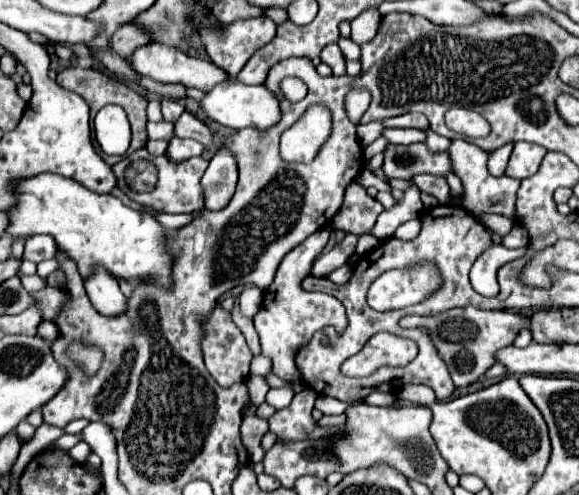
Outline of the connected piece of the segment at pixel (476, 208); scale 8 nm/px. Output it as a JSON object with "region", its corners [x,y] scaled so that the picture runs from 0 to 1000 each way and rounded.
{"region":[[[781,285],[781,297],[774,301],[777,317],[784,321],[784,349],[794,358],[800,372],[801,396],[798,416],[819,438],[826,438],[829,430],[857,430],[857,434],[870,434],[884,446],[895,446],[891,438],[891,386],[898,366],[884,362],[884,358],[850,358],[839,341],[839,325],[843,325],[843,305],[812,293],[805,285]]]}

